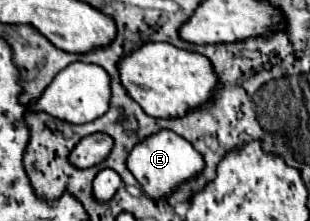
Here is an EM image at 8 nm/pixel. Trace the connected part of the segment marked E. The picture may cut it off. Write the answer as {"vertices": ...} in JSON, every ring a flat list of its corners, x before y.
{"vertices":[[159,130,155,134,143,138,143,142,137,142,133,146,133,150,127,156,127,168,137,178,143,192,157,200,157,198,169,196,181,182,185,182,187,178,193,178,197,172,201,172,203,156,179,134,175,134,171,130]]}

